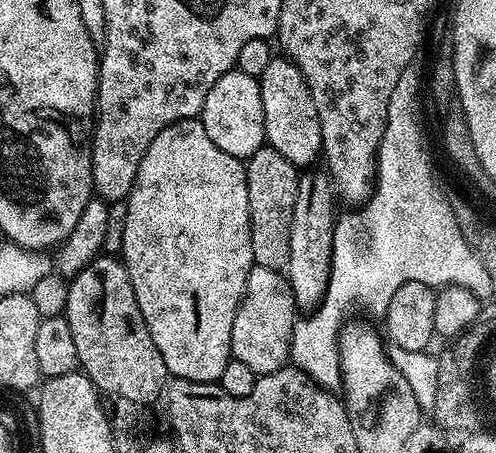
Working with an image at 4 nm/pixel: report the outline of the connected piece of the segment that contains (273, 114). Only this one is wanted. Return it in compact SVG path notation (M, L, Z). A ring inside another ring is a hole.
M285 59L270 61L260 78L260 99L264 103L266 145L280 151L284 159L299 167L319 160L322 152L320 115L316 111L316 103L312 103L304 75L300 75L298 68Z

